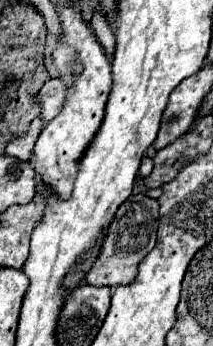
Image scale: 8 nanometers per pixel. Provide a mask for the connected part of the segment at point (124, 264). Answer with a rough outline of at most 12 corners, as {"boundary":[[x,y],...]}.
{"boundary":[[131,195],[85,283],[129,285],[155,247],[159,203]]}

